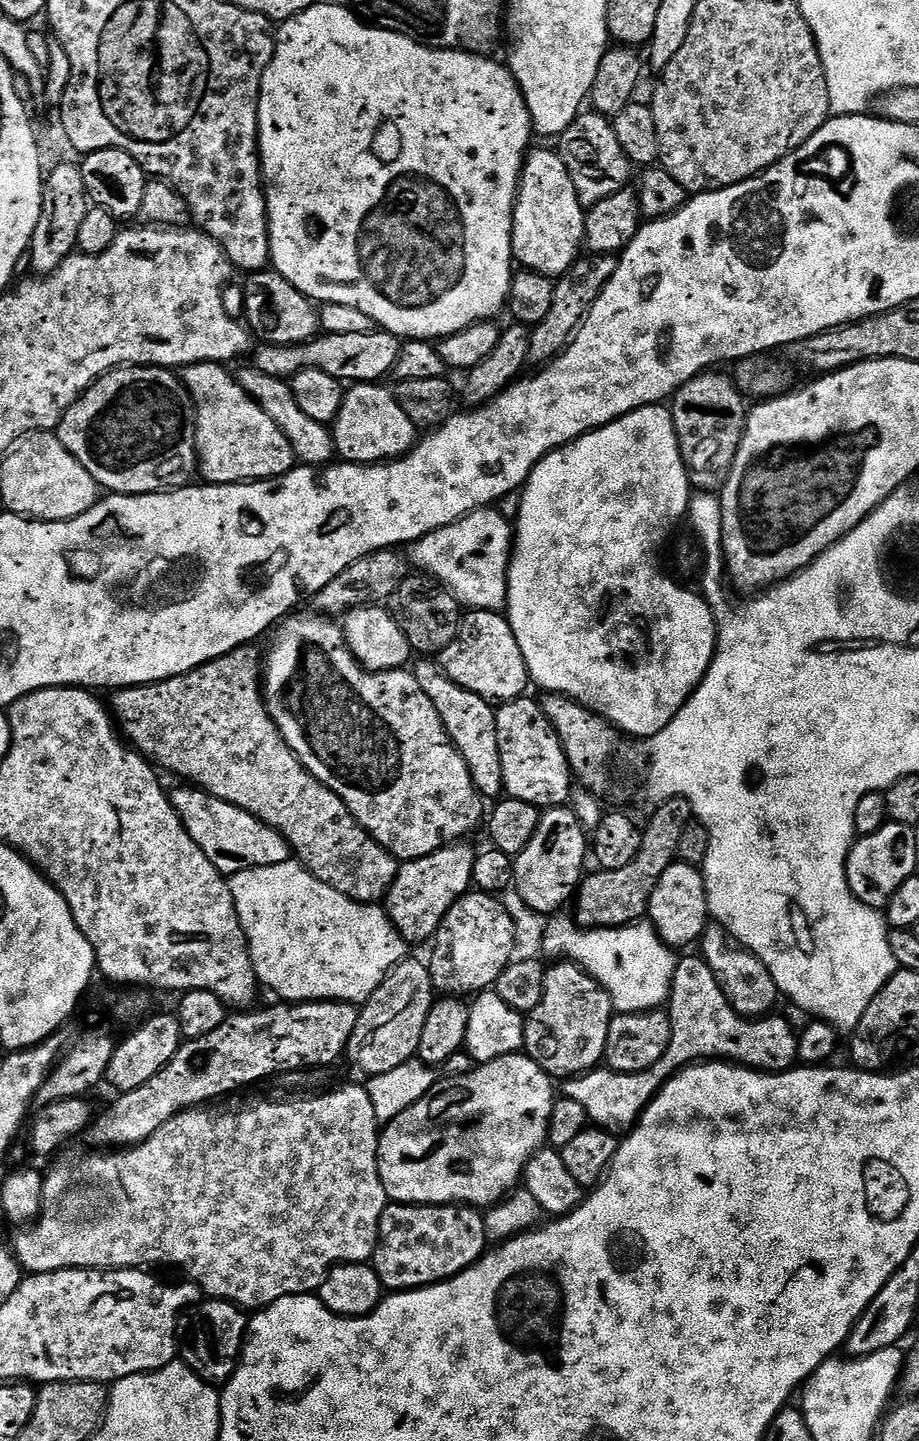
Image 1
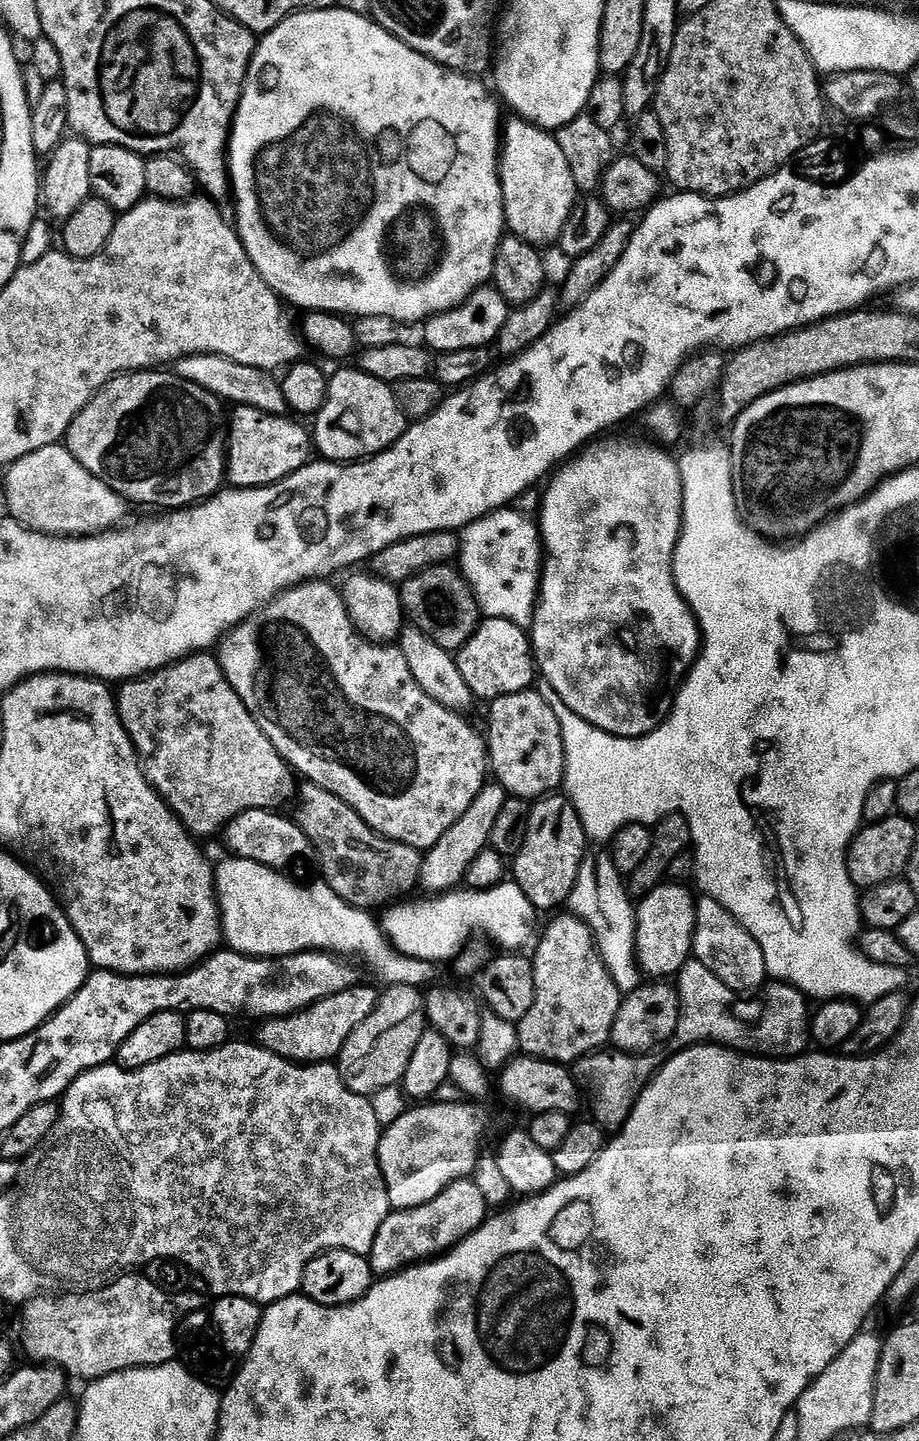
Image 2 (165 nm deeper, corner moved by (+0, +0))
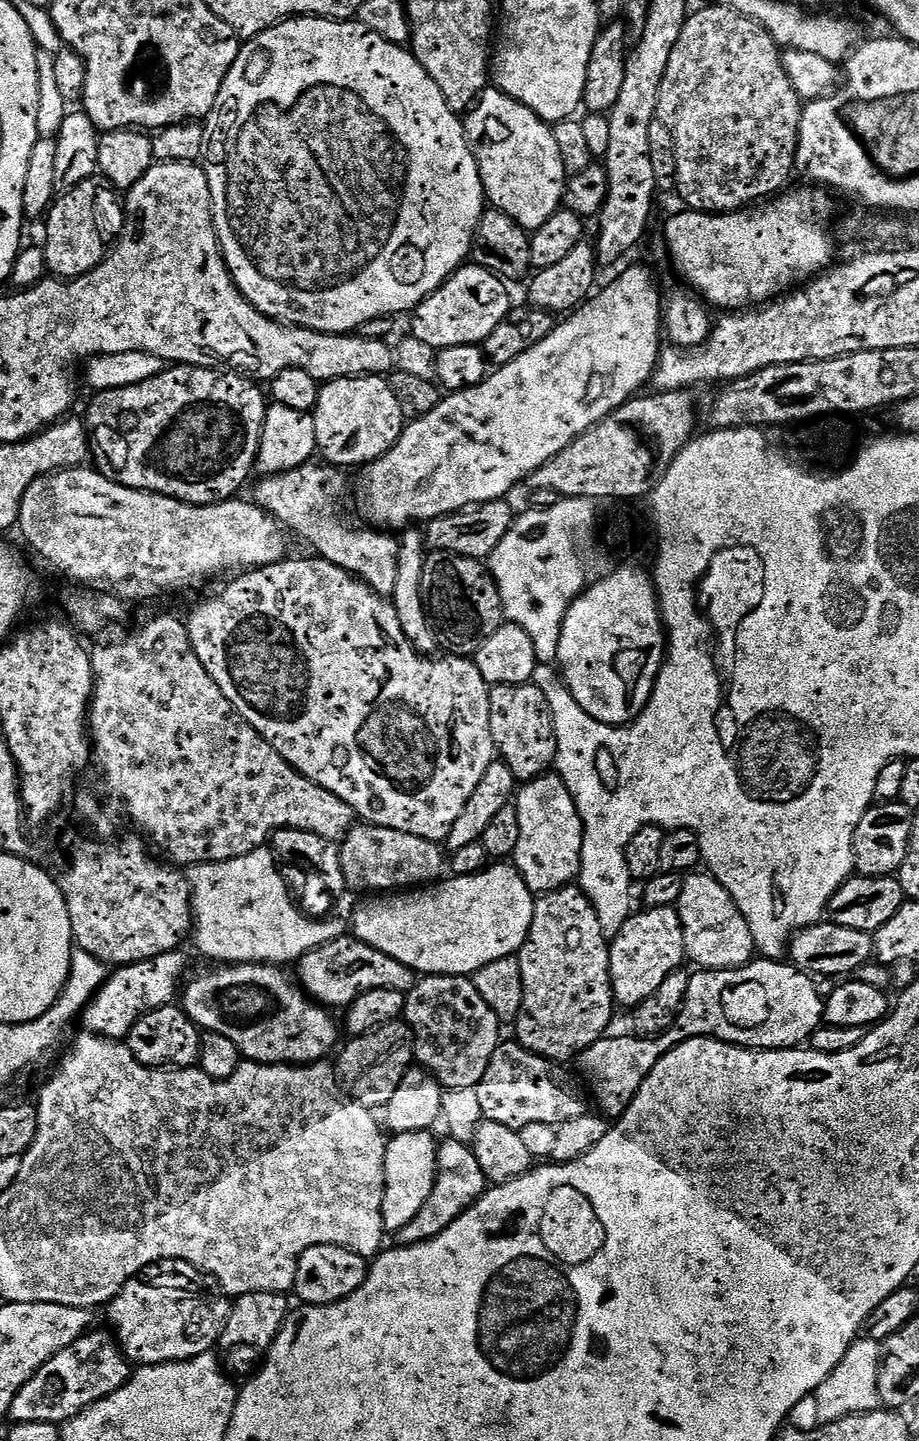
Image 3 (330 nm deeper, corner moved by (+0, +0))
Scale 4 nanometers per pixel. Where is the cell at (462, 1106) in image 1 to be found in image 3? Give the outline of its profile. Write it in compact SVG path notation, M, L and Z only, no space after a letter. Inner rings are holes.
M431 1131L426 1132L398 1132L388 1140L386 1150L386 1186L384 1187L384 1197L382 1198L382 1222L384 1231L394 1234L422 1210L422 1205L426 1203L426 1198L430 1198L430 1190L434 1190L436 1181L436 1149L438 1147L437 1137L432 1137Z

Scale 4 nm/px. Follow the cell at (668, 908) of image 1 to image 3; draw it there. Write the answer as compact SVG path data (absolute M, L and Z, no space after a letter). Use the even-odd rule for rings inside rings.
M675 907L644 908L628 917L627 922L611 937L610 978L615 1003L620 1006L641 1004L671 972L685 963L684 939L682 938L682 922Z

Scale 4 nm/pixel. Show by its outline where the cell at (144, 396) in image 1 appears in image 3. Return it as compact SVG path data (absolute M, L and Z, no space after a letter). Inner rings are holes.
M172 366L146 382L138 382L138 386L122 386L118 390L96 392L93 400L88 404L88 416L86 415L90 456L93 461L96 459L95 471L101 472L105 478L112 480L115 484L136 488L139 492L154 492L158 496L172 496L176 500L181 500L183 504L222 504L226 500L233 499L239 493L236 491L243 486L248 471L253 471L256 465L256 448L252 446L260 443L266 403L264 404L263 394L256 389L259 387L251 379L239 374L223 376L220 372L223 371L191 366Z

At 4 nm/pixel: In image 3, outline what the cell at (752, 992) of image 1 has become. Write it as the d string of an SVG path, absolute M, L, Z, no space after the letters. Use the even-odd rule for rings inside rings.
M711 874L684 876L680 900L674 905L682 922L684 954L689 961L696 963L700 970L719 970L721 968L741 968L752 963L757 955L756 943L750 934L746 918L738 910L734 898Z

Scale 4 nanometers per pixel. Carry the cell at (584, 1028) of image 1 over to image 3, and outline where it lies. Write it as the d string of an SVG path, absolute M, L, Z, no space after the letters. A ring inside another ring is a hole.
M559 888L543 893L536 900L528 937L518 953L524 991L522 1010L514 1025L515 1039L519 1044L547 1060L568 1062L564 1060L575 1061L591 1044L601 1040L608 1032L608 1023L614 1015L609 947L609 937L602 930L598 914L583 888Z

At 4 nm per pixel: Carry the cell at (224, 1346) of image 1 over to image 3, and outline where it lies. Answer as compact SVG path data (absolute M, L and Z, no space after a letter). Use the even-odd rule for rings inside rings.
M259 1292L235 1297L233 1304L236 1305L223 1321L218 1341L219 1359L233 1377L240 1376L243 1372L251 1373L267 1357L276 1335L282 1330L285 1320L289 1319L288 1299L287 1295L278 1292Z

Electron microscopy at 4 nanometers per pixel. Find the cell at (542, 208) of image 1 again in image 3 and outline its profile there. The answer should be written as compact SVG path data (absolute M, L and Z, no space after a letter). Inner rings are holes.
M495 86L489 87L467 113L464 132L480 167L487 203L495 211L504 212L510 218L514 218L514 222L518 222L525 230L542 227L546 222L550 222L554 213L561 211L566 187L562 154L558 154L558 142L554 142L552 128L540 117L535 116L526 105L519 104Z

